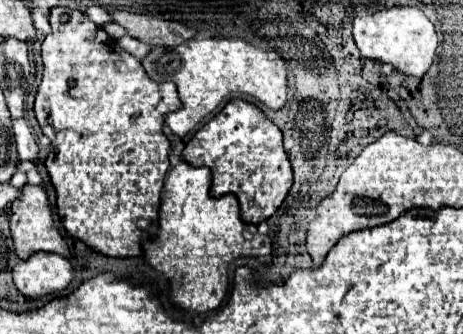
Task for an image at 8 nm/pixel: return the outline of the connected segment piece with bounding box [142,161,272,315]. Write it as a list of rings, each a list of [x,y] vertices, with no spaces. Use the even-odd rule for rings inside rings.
[[[180,163],[170,169],[160,195],[158,227],[150,241],[142,243],[144,259],[170,285],[170,301],[192,313],[216,310],[228,290],[228,261],[236,257],[264,257],[272,253],[270,237],[256,231],[246,239],[246,223],[240,219],[240,207],[234,195],[214,199],[210,195],[210,169]]]

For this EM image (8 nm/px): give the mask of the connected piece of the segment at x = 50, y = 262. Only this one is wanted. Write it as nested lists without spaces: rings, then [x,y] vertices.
[[[34,253],[30,259],[26,259],[26,261],[20,261],[16,267],[14,267],[14,271],[12,271],[12,275],[14,275],[14,285],[16,285],[16,289],[24,295],[24,297],[28,297],[28,299],[40,299],[40,297],[46,297],[46,295],[50,295],[50,293],[56,293],[56,291],[64,291],[68,285],[70,285],[70,281],[72,281],[72,265],[70,265],[70,261],[66,259],[66,257],[62,257],[62,255],[56,255],[56,253]]]

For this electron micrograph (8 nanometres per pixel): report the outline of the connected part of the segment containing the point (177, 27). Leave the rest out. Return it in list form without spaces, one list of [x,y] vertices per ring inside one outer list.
[[[110,9],[116,23],[128,29],[128,35],[150,45],[182,45],[196,35],[194,29],[178,21],[164,21],[152,15],[138,15]]]

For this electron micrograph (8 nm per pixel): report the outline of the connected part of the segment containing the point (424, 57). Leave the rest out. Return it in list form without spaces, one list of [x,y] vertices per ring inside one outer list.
[[[392,7],[372,15],[354,17],[354,39],[362,57],[390,63],[394,69],[412,77],[422,77],[430,69],[438,47],[436,29],[418,7]]]

